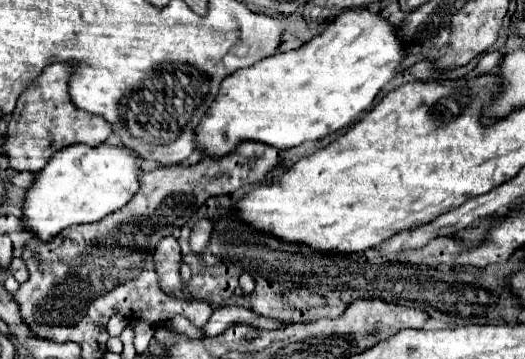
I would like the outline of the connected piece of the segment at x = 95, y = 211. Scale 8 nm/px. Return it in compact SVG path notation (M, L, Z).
M83 143L63 147L37 173L33 187L27 191L23 225L39 239L49 241L65 227L103 219L105 215L121 209L139 191L139 177L143 173L139 163L141 157L127 147L115 147L107 143L97 147Z

